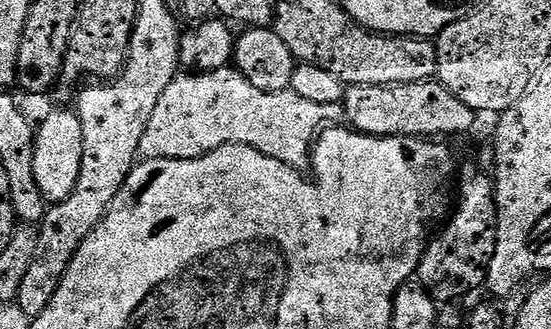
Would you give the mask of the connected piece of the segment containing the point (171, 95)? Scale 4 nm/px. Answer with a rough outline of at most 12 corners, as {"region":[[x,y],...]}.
{"region":[[180,73],[139,158],[233,143],[304,169],[339,103]]}

